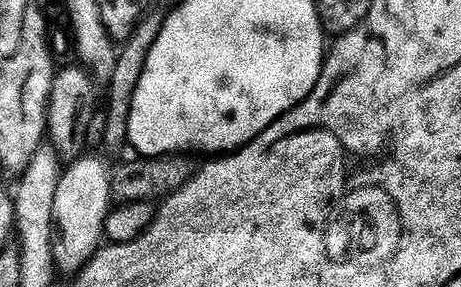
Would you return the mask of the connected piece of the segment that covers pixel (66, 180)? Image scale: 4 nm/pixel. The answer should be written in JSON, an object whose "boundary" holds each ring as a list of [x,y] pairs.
{"boundary":[[[89,152],[70,159],[62,167],[57,180],[57,192],[53,192],[53,256],[60,271],[80,270],[92,258],[104,241],[103,225],[108,210],[112,209],[111,175],[109,166]]]}

